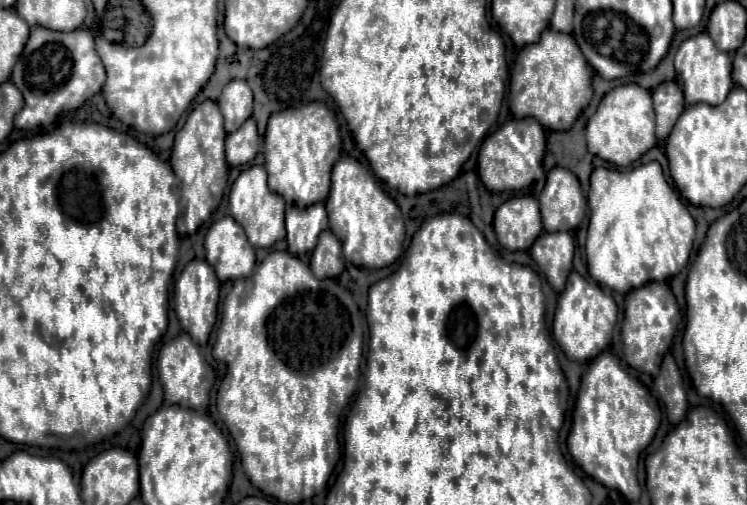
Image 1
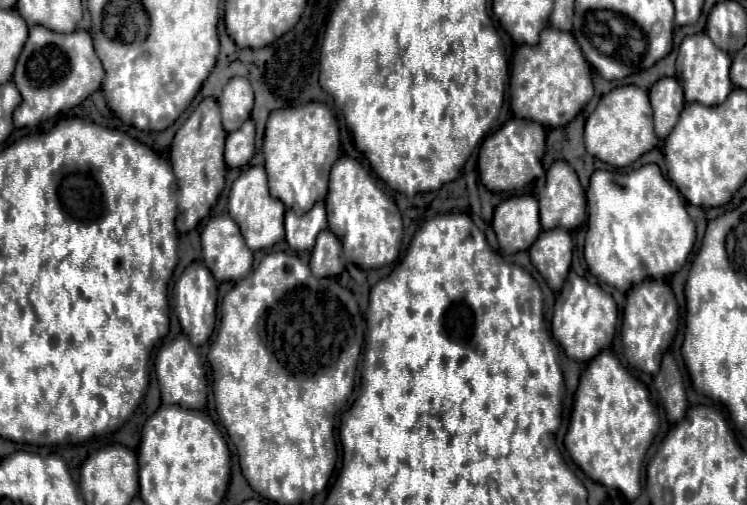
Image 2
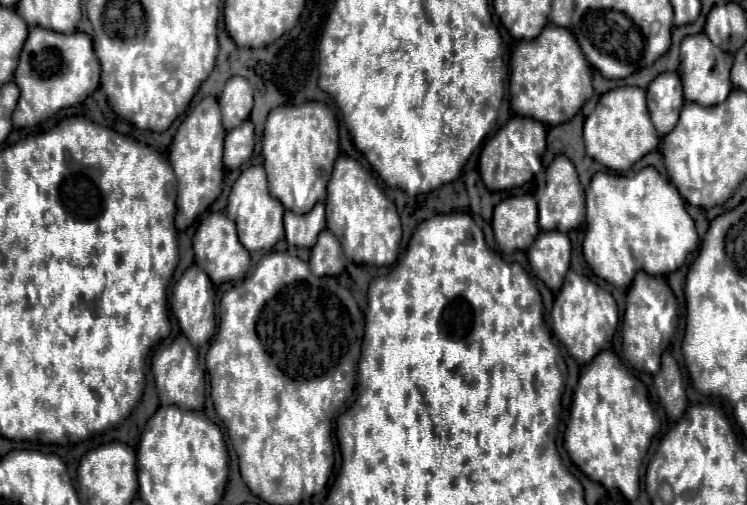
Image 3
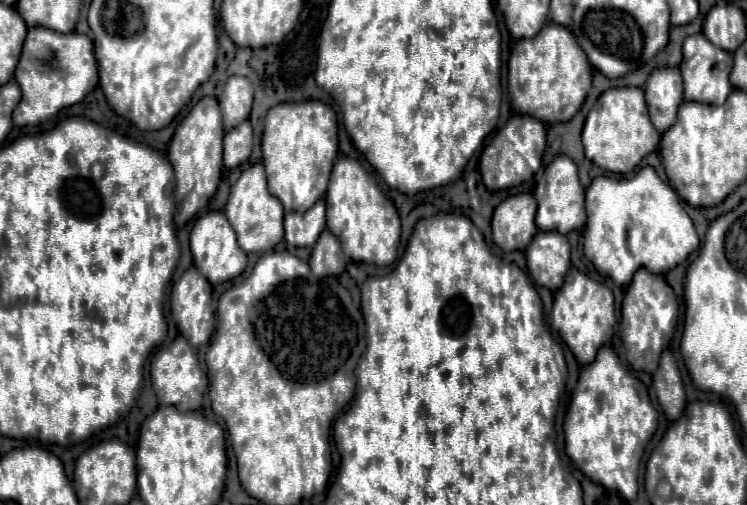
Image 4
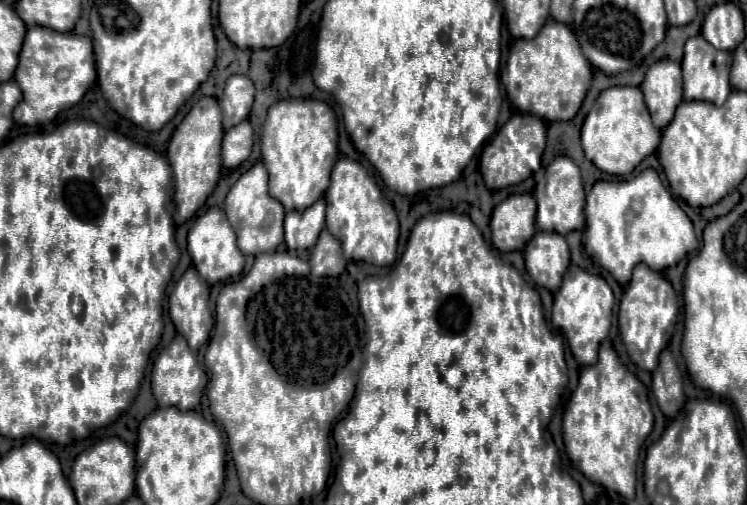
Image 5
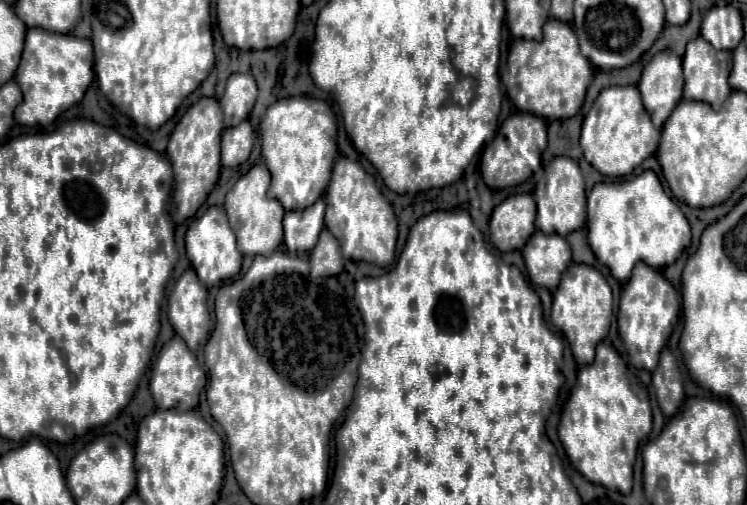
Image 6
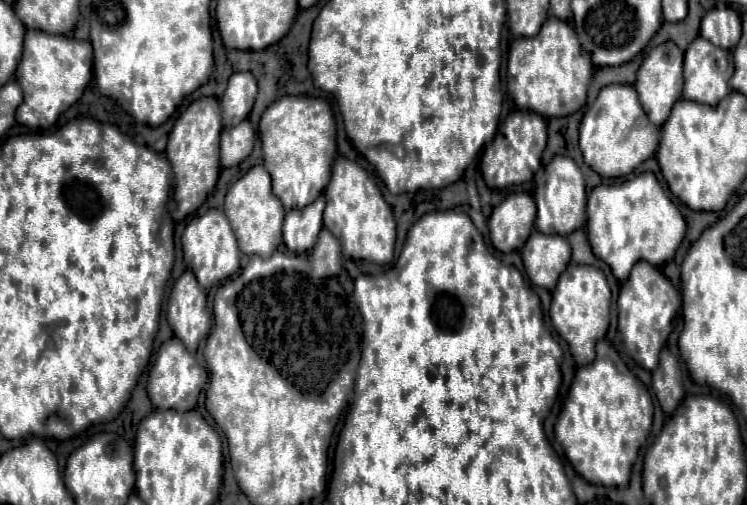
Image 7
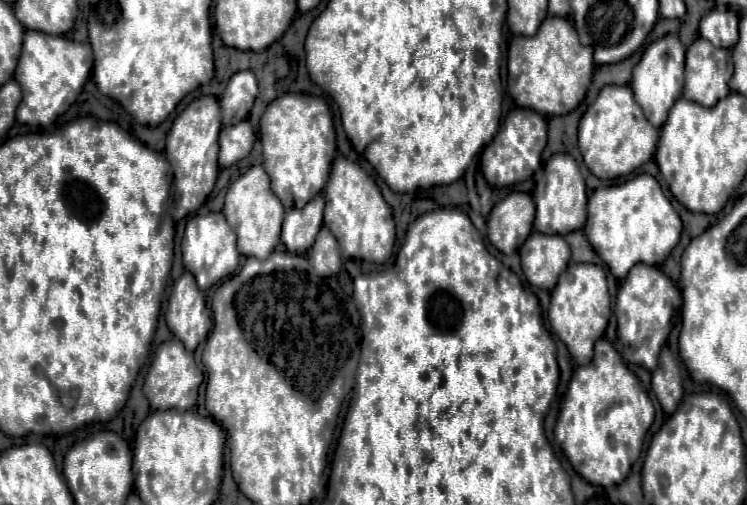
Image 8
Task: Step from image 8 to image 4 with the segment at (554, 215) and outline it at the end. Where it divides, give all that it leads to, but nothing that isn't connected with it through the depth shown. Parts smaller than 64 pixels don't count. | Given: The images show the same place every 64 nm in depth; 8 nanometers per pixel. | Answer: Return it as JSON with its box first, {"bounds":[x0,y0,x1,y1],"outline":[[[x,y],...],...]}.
{"bounds":[533,154,586,234],"outline":[[[560,154],[552,164],[542,167],[534,176],[533,195],[537,202],[536,226],[540,230],[556,230],[568,234],[572,230],[582,230],[586,224],[584,216],[584,188],[578,180],[578,168],[572,158]]]}

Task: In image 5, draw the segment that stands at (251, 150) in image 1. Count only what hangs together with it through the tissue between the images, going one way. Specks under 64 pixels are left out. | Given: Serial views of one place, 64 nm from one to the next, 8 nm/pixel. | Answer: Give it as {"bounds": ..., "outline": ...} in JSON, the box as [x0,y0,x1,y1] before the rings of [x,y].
{"bounds":[222,120,252,168],"outline":[[[244,120],[224,134],[222,162],[226,168],[240,166],[250,156],[250,152],[252,152],[252,126],[248,120]]]}

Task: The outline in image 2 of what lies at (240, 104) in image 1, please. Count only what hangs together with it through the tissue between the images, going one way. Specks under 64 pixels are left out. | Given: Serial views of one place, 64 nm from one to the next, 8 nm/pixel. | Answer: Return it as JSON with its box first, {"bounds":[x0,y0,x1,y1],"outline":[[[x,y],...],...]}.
{"bounds":[218,78,254,132],"outline":[[[230,78],[222,96],[218,98],[218,104],[222,110],[224,130],[232,132],[240,128],[240,124],[250,118],[254,104],[254,92],[248,78]]]}

